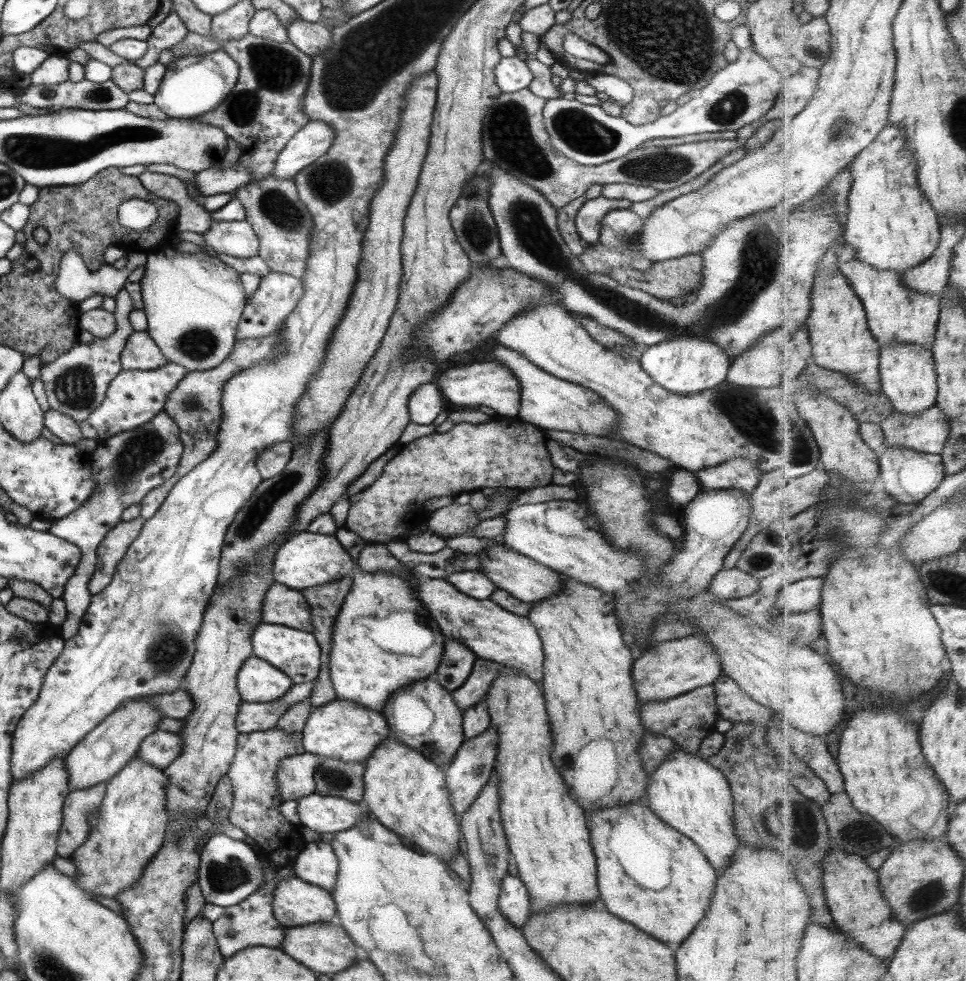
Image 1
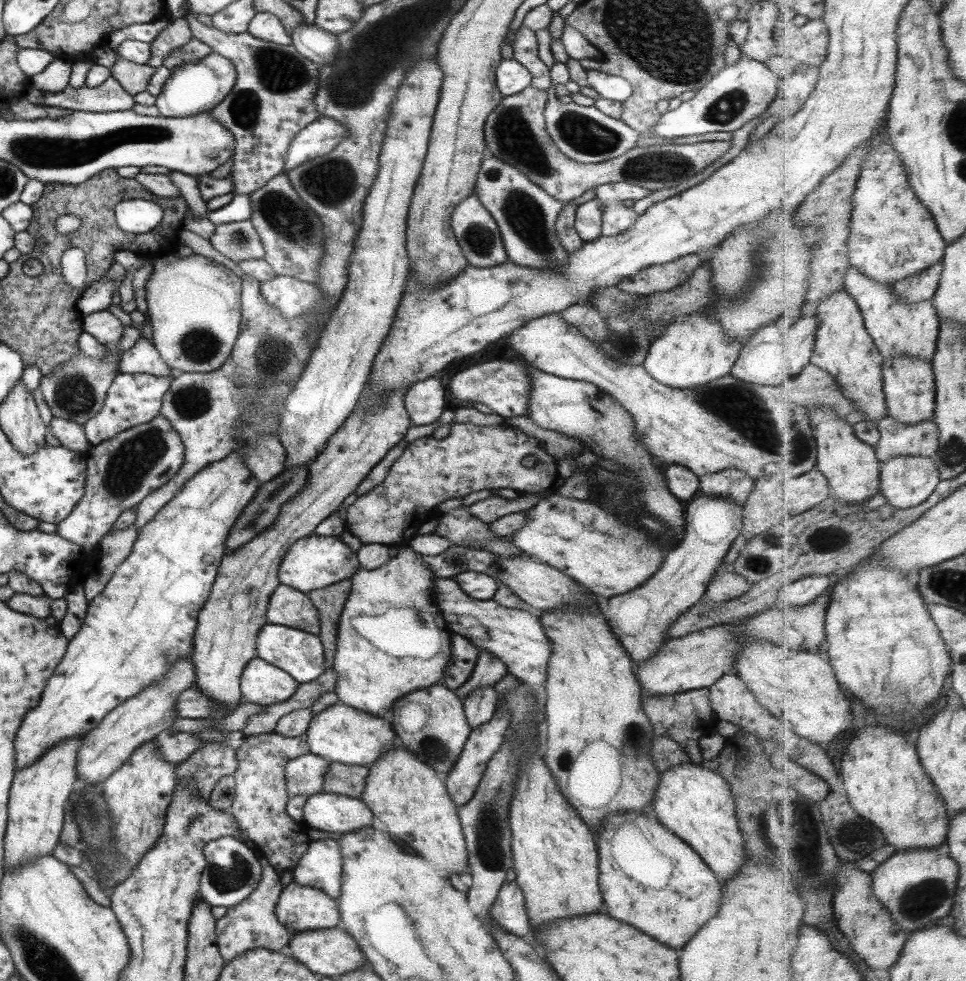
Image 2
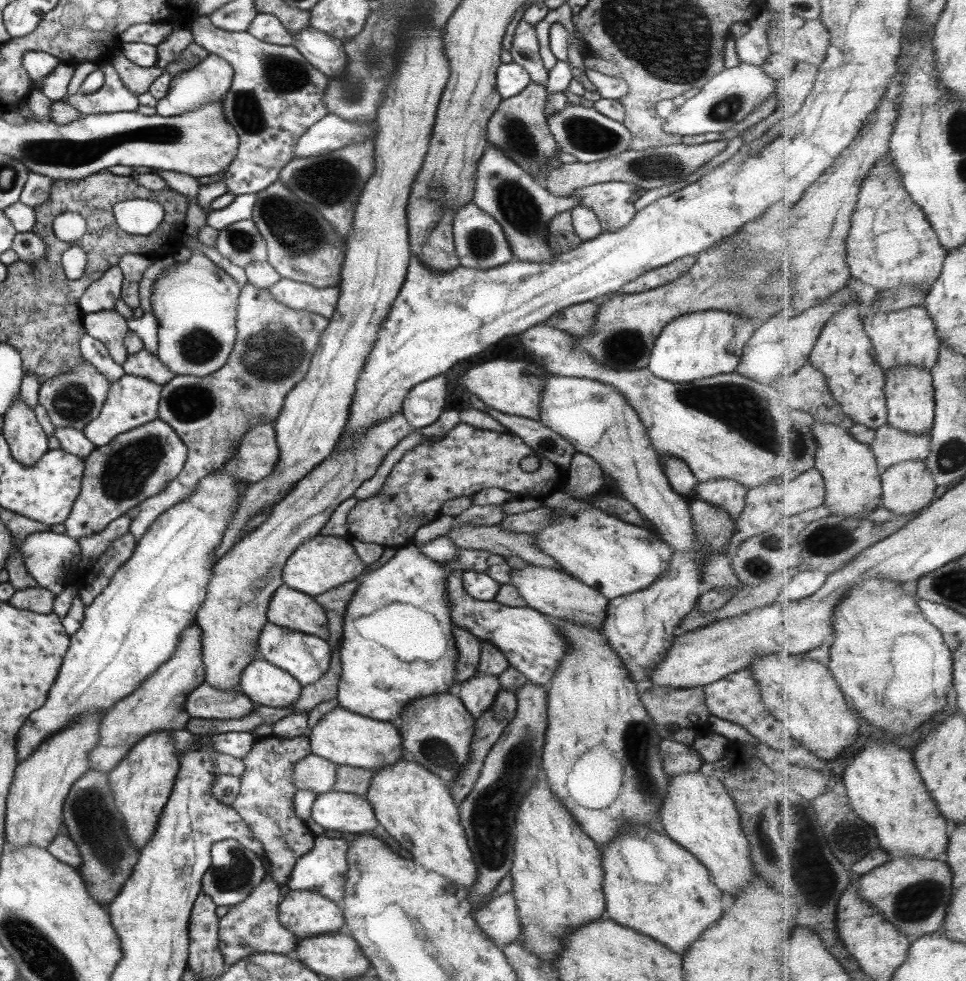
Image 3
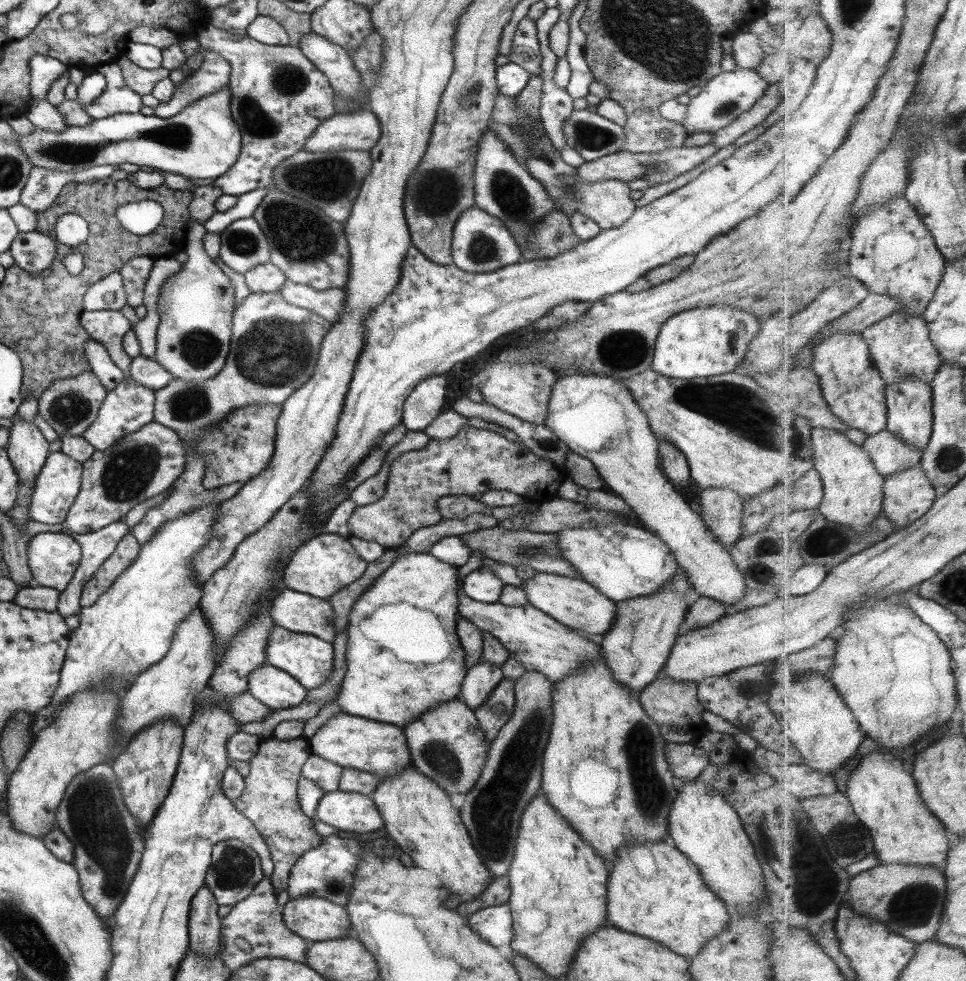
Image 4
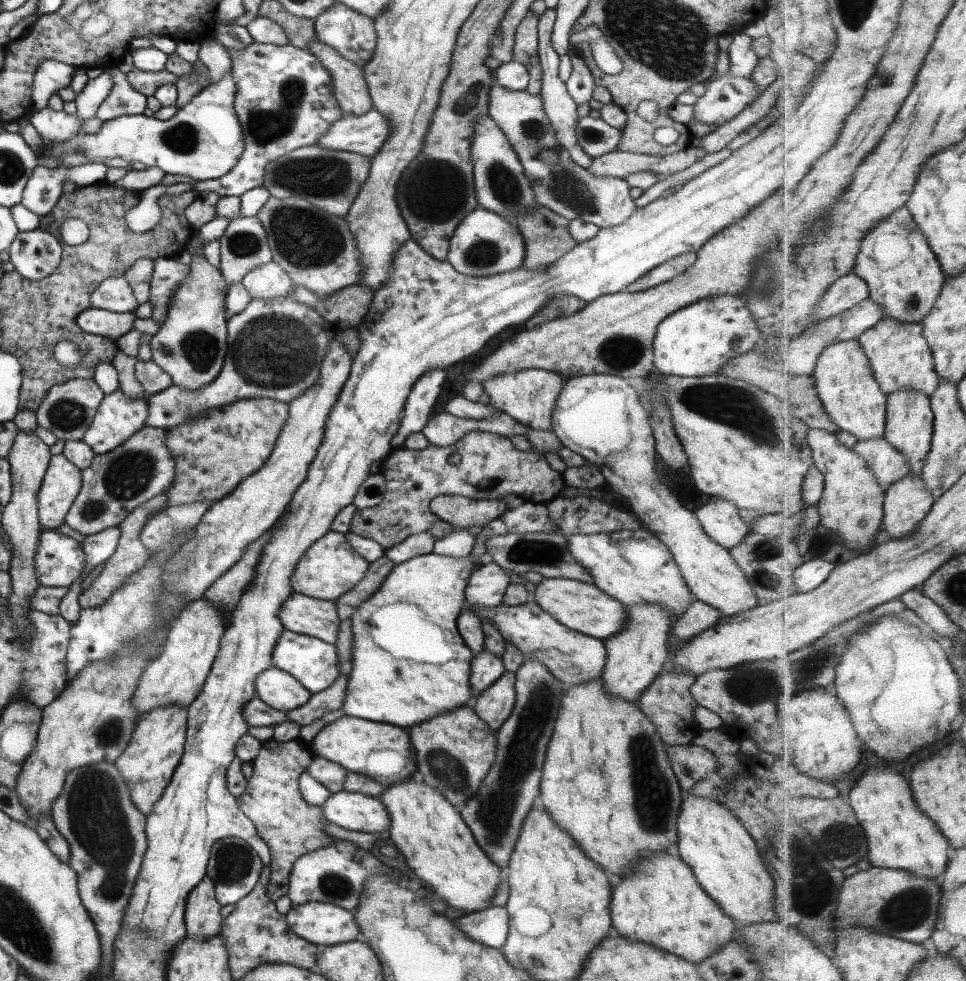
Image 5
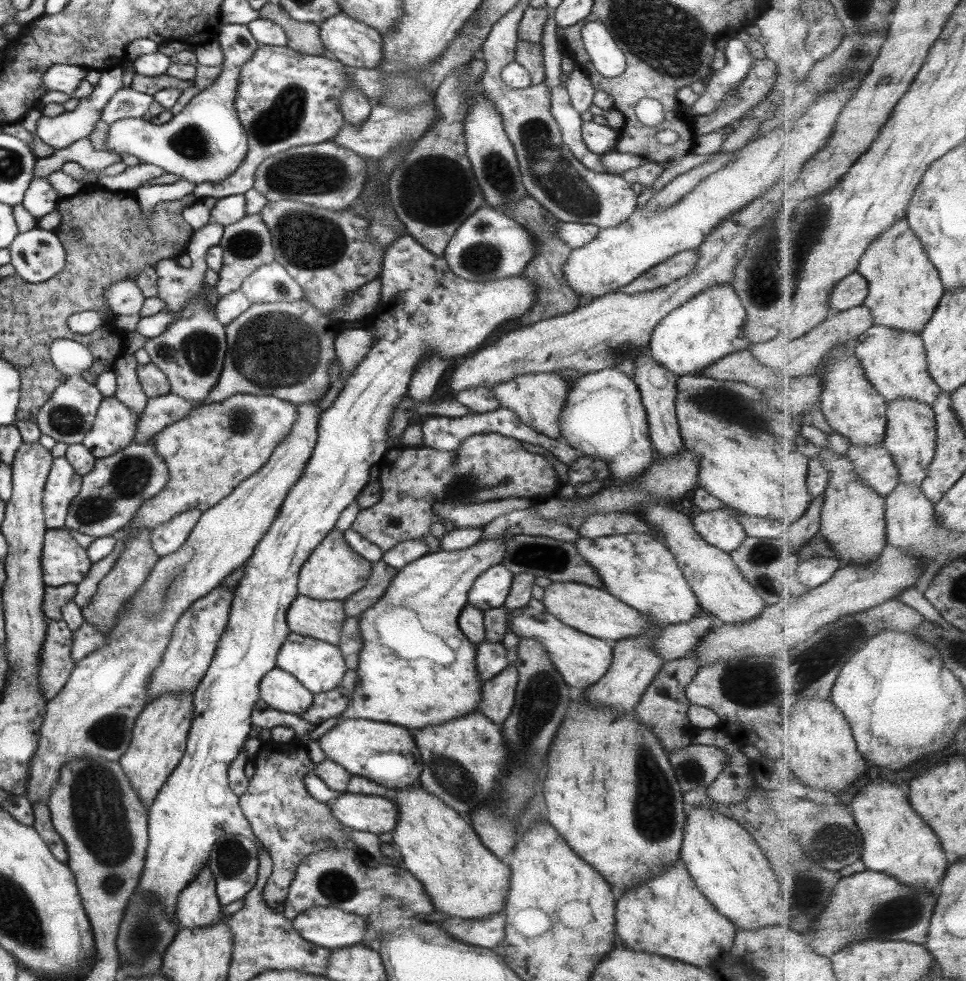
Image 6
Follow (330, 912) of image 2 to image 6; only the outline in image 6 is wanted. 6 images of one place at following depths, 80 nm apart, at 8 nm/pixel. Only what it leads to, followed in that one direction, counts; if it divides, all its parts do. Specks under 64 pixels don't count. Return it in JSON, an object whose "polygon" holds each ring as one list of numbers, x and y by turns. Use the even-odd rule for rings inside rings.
{"polygon":[[321,906,300,912,291,922,303,940,327,949,360,944,366,930,363,917]]}

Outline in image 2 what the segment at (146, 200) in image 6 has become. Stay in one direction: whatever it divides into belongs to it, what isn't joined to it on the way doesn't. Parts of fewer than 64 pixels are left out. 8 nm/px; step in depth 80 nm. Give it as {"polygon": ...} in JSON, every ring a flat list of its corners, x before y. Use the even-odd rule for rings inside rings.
{"polygon":[[119,202,114,207,114,215,119,230,131,234,145,234,160,223,162,208,151,202]]}

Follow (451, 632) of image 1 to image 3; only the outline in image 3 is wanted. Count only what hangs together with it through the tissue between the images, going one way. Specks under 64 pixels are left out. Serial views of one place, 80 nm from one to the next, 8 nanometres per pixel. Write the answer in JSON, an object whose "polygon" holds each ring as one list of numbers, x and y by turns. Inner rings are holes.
{"polygon":[[463,570,451,572,446,581,453,626,462,628,463,632,469,632,480,643,493,644,493,647,503,653,508,664,524,674,529,683,547,686,560,660,563,660,567,653,567,642,563,640,563,636,559,636,560,632,553,624,553,620,527,605,508,607,494,600,482,601,471,598,462,587,463,572]]}

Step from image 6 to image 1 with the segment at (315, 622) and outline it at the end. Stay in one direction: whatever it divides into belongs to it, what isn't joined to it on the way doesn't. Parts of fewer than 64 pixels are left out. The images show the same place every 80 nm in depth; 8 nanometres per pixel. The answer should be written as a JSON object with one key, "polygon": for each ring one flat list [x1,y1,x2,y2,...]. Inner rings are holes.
{"polygon":[[274,582,264,592,261,622,283,625,312,633,310,608,304,596,296,590]]}

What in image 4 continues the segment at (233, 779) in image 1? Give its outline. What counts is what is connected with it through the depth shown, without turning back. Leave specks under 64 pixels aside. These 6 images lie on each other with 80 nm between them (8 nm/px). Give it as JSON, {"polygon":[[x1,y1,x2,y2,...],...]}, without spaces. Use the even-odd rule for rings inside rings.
{"polygon":[[302,737,291,740,262,739,255,756,248,760,249,772,244,778,242,793,232,803,257,829,270,849,273,868,269,876,273,894,286,890,288,876,295,861,310,848,317,848,322,836,315,830,314,818,308,817,298,803,296,786,300,770,312,752]]}

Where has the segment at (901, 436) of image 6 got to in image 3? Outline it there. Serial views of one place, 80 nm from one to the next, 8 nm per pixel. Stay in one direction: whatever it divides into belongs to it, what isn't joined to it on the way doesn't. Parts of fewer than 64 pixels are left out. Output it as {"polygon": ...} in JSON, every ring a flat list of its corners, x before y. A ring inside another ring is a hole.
{"polygon":[[900,366,886,373,888,423,911,434,930,434,936,417,934,376,923,366]]}

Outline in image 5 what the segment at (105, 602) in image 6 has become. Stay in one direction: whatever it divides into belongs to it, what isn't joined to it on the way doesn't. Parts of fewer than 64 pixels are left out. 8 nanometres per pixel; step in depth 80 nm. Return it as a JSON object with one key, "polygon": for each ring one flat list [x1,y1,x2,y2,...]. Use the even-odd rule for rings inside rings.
{"polygon":[[166,491,165,493,156,494,153,499,150,499,143,505,139,505,133,513,125,516,125,519,118,525,121,536,119,536,118,544,113,554,105,562,105,567,103,567,99,576,95,578,95,581,91,583,91,586,79,595,78,605,80,608,99,608,100,604,104,604,104,600,107,600,112,595,112,592,115,592,117,588,124,584,124,581,127,581,127,577,135,575,135,571,139,571,143,567,143,563,147,563,150,551,139,542,139,532,143,529,143,525,147,523,147,518,152,512,163,508,165,502,167,502]]}

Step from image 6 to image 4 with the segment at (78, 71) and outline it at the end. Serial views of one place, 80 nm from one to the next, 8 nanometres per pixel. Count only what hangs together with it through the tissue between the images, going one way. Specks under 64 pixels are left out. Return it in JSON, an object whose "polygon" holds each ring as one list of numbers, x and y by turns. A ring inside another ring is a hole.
{"polygon":[[35,55,29,59,30,97,45,99,51,83,62,74,67,74,69,66,59,63,55,58,44,55]]}

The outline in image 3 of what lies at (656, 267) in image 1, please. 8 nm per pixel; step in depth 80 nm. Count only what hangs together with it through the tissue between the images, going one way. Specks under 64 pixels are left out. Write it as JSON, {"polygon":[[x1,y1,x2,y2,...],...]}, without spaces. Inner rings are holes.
{"polygon":[[684,256,673,260,669,264,659,268,653,268,638,276,635,280,624,284,617,291,619,294,635,294,648,291,655,287,663,286,672,280,679,278,695,262,695,256]]}

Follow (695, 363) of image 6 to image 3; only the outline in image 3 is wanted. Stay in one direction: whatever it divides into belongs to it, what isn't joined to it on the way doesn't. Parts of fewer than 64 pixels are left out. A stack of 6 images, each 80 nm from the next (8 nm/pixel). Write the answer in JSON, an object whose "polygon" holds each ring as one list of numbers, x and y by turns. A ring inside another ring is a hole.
{"polygon":[[711,310,684,314,670,320,654,340,646,369,653,376,672,383,686,383,710,376,733,373,740,361,743,347,756,329,753,320,743,319,727,312]]}

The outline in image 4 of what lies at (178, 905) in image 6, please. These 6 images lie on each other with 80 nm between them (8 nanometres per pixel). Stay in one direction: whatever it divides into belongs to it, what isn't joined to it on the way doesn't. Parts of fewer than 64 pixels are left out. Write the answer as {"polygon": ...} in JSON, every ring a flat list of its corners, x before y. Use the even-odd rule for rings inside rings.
{"polygon":[[203,885,191,897,188,912,188,948,212,959,220,950,220,918,212,892]]}

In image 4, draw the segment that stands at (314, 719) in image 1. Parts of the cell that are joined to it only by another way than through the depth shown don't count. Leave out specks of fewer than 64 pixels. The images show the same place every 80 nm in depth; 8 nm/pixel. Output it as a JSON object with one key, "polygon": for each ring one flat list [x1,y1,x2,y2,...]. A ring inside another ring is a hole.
{"polygon":[[343,712,332,716,319,730,307,739,313,755,340,767,353,767,361,772,371,773,380,780,401,775,412,764,406,736,395,725,349,716]]}

